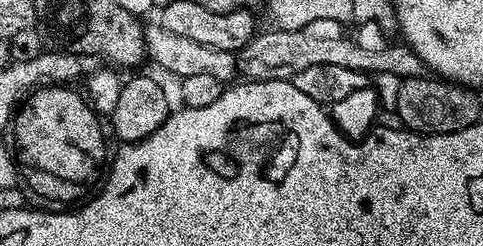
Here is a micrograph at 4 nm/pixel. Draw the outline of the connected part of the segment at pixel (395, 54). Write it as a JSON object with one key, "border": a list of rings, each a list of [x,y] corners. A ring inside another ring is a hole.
{"border":[[[313,20],[299,30],[274,28],[256,33],[244,50],[238,51],[237,70],[244,79],[268,82],[274,78],[294,79],[297,72],[313,64],[341,64],[341,68],[377,75],[383,72],[395,73],[399,78],[417,77],[424,73],[422,60],[410,46],[394,46],[383,35],[384,27],[377,22],[364,22],[350,34],[348,27],[337,20]]]}

